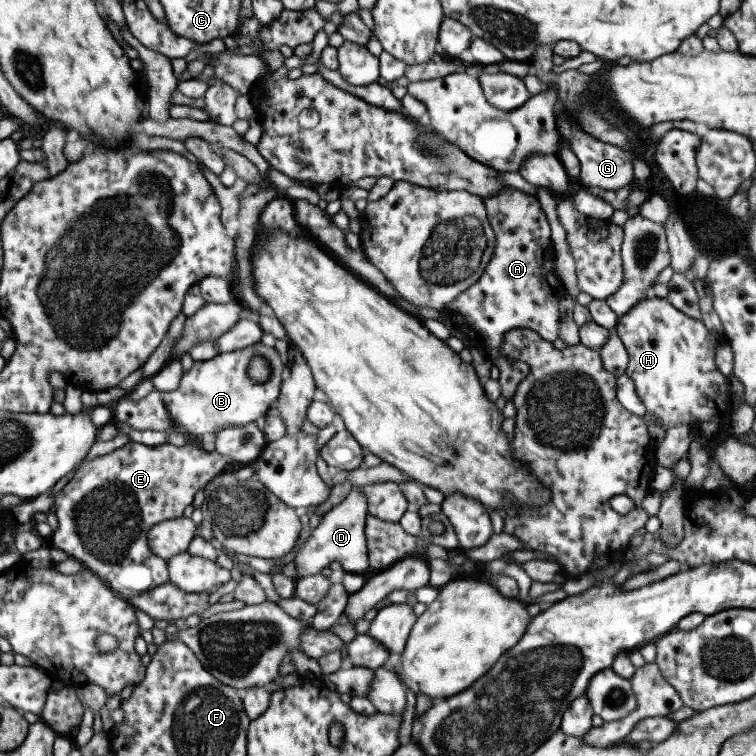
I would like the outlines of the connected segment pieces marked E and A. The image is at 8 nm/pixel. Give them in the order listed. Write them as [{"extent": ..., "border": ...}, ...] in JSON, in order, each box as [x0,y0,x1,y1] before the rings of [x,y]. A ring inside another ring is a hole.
[{"extent":[47,442,231,600],"border":[[[128,442],[121,448],[81,461],[73,477],[53,498],[57,527],[47,539],[51,547],[62,550],[68,557],[78,560],[82,567],[100,578],[113,592],[127,600],[151,587],[169,582],[167,564],[155,556],[147,546],[145,533],[153,524],[182,517],[185,507],[192,504],[195,492],[203,488],[215,475],[223,472],[231,457],[205,452],[198,442],[184,446],[161,444],[144,446]]]},{"extent":[444,186,567,401],"border":[[[506,186],[483,198],[483,206],[494,236],[491,257],[481,277],[448,302],[444,312],[461,326],[471,346],[485,350],[487,359],[499,371],[496,382],[500,385],[500,396],[509,401],[528,367],[499,351],[505,332],[527,328],[543,340],[557,343],[559,301],[567,293],[553,271],[550,228],[536,197]]]}]

